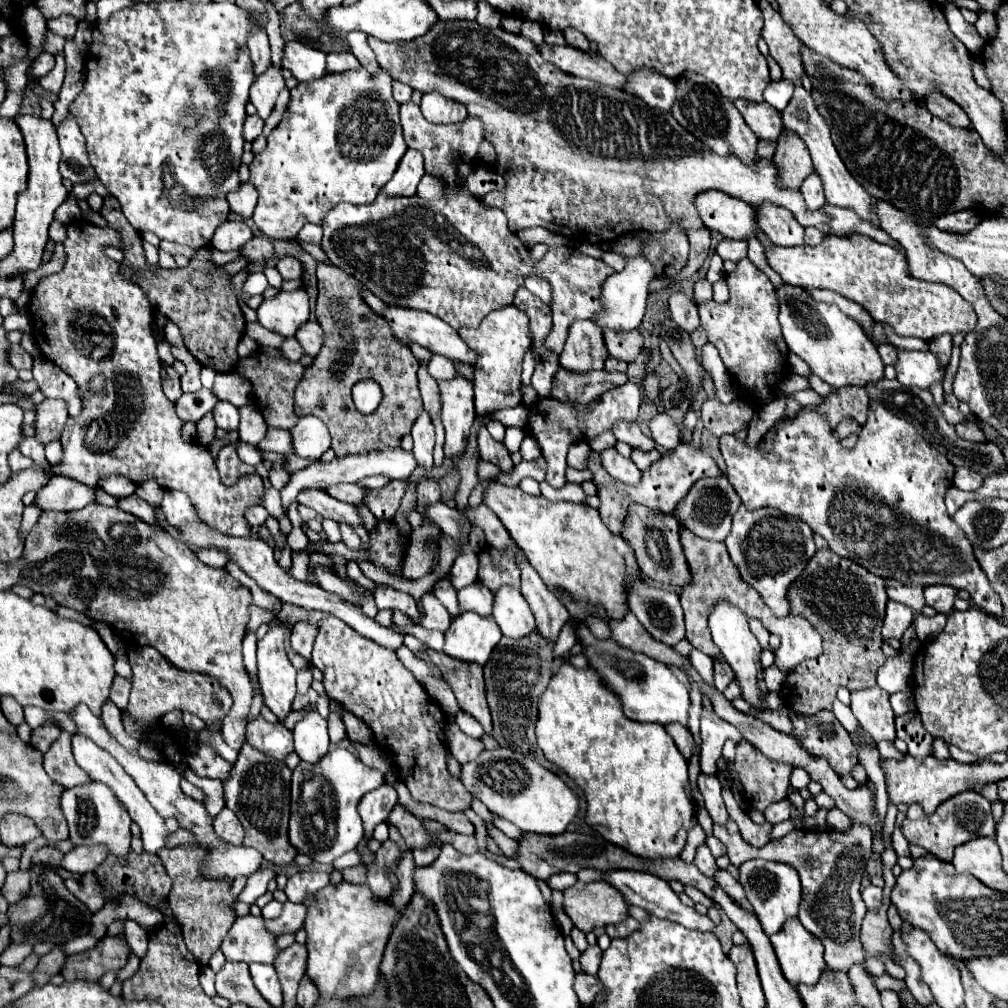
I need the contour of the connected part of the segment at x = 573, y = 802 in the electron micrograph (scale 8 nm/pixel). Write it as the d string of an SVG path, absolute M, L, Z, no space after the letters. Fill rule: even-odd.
M510 748L484 750L476 760L462 764L460 780L474 798L488 806L490 812L516 824L524 832L562 834L578 814L576 794L556 774Z

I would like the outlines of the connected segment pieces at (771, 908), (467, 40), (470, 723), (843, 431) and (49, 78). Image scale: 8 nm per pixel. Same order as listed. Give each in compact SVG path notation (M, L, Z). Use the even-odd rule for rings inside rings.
M758 858L740 864L738 872L740 872L740 884L744 886L746 896L754 906L756 916L768 936L776 934L788 918L796 918L800 904L800 878L792 866Z
M440 20L430 28L430 32L412 42L368 40L368 46L374 50L378 64L392 76L392 80L410 84L422 94L440 92L444 98L464 104L468 116L482 120L484 140L488 140L496 150L496 172L506 176L506 186L488 192L482 202L490 208L500 208L506 214L512 232L542 226L566 238L600 244L614 242L618 236L632 230L664 232L668 224L680 224L684 230L702 228L704 224L700 224L700 216L696 216L692 200L704 190L722 190L748 202L750 206L758 206L764 200L782 204L802 226L814 226L822 234L848 236L860 222L854 212L848 212L846 208L832 208L830 204L824 204L820 212L808 212L798 190L776 188L776 166L772 160L758 160L756 170L752 170L746 164L740 164L736 156L716 156L690 132L684 132L670 112L650 108L638 96L626 94L624 90L560 72L560 68L540 56L536 44L520 34L510 34L502 28L482 28L478 22ZM456 30L460 30L460 42L450 42L450 36L456 38Z
M458 712L458 716L454 716L452 722L456 722L456 724L460 726L460 730L466 732L468 736L476 736L476 738L480 738L480 736L484 734L480 722L478 722L474 716L466 714L466 712Z
M842 420L838 426L836 426L836 436L838 438L846 438L850 434L858 434L860 432L860 424L856 420Z
M60 50L60 52L56 54L56 66L52 68L52 72L46 74L44 78L40 78L38 82L40 82L46 90L60 92L60 88L62 88L62 80L64 80L64 70L66 70L66 60L64 60L64 52Z

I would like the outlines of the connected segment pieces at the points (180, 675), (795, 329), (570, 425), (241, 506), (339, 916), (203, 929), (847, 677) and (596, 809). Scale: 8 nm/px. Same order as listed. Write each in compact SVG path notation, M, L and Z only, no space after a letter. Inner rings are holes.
M150 646L130 648L128 660L134 672L134 682L126 716L132 718L140 730L148 728L148 724L160 720L170 710L188 710L202 718L206 724L220 724L232 706L230 692L216 678L200 672L184 672Z
M784 284L782 288L776 290L778 302L780 302L780 324L782 324L782 334L792 352L796 352L812 370L812 374L820 376L826 384L832 388L840 386L866 386L868 382L878 382L884 376L884 364L876 352L876 346L864 336L862 328L858 322L854 322L850 316L846 316L836 304L824 304L812 300L802 288L798 286L788 286Z
M622 384L622 386L616 386L608 392L604 392L602 402L592 412L586 412L584 406L580 406L580 404L558 402L554 398L542 398L534 406L530 406L528 428L530 428L532 436L536 438L536 442L540 444L544 458L548 460L546 482L554 488L562 488L566 484L564 472L566 472L566 452L568 452L568 448L578 440L592 440L594 436L610 430L616 420L636 422L638 406L640 406L640 390L638 390L636 384Z
M76 220L68 224L66 240L62 244L66 252L64 268L58 274L44 278L36 286L36 296L32 294L28 304L32 334L38 348L50 362L72 376L78 390L84 392L82 412L76 418L68 418L64 426L60 438L64 454L58 466L50 466L50 476L72 478L88 486L96 486L98 480L108 474L122 474L134 484L156 480L166 490L180 490L188 494L202 522L228 536L248 536L250 526L244 518L244 510L256 504L256 498L264 492L264 482L258 474L244 474L234 486L224 486L208 448L202 444L198 446L198 442L188 444L182 440L182 420L176 416L174 404L164 396L160 384L160 358L156 352L156 340L150 332L154 316L152 304L136 282L122 276L120 264L104 254L104 246L112 244L120 248L120 240L116 240L116 234L110 228L98 228L86 220ZM96 374L104 376L104 392L88 388Z
M328 884L310 894L302 902L308 910L304 930L308 934L308 966L306 976L316 984L320 996L326 998L362 998L374 992L378 968L388 942L388 936L402 916L390 900L376 898L366 884Z
M182 844L176 848L160 848L156 852L162 860L166 874L172 878L172 890L166 898L176 922L182 926L184 942L188 944L190 954L196 958L198 964L208 966L212 954L220 948L224 936L228 934L228 928L234 924L234 912L232 904L236 902L234 896L230 896L232 882L214 882L204 880L200 876L200 860L204 858L204 850L200 850L196 844Z
M818 550L808 566L802 570L802 574L792 582L788 588L788 602L790 602L790 616L804 616L812 628L822 636L822 646L824 652L814 658L814 660L804 660L792 672L788 672L780 698L786 702L786 706L798 714L804 716L814 716L820 710L832 710L832 702L836 700L836 690L848 688L848 690L864 690L876 686L876 670L884 664L886 656L882 654L882 622L884 622L884 610L886 610L886 590L884 590L884 580L870 574L866 568L860 564L836 556L832 550Z
M562 664L562 668L558 670L556 676L552 676L546 692L542 694L540 698L540 716L538 716L538 722L536 722L536 736L538 736L538 746L542 748L546 760L554 762L560 770L564 770L568 774L568 778L572 778L584 792L586 796L586 824L592 826L604 840L624 848L626 852L632 852L634 856L640 856L640 858L650 858L650 860L656 860L656 858L678 858L680 852L684 850L686 846L686 834L692 826L698 824L696 820L696 804L690 796L690 782L688 782L688 762L686 758L678 752L678 748L674 746L674 740L668 736L668 732L664 732L664 726L662 724L656 724L656 722L634 722L634 720L628 720L622 712L622 706L620 706L620 700L616 698L614 692L610 692L602 682L600 682L600 676L594 672L594 670L576 670L572 664Z

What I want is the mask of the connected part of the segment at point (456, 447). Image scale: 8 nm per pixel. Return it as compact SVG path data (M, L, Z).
M462 376L438 384L442 396L442 424L446 430L444 454L452 460L462 454L468 444L468 432L476 418L474 390L472 384Z

